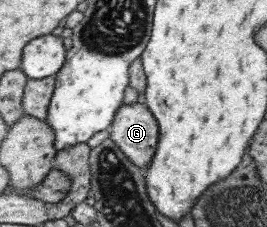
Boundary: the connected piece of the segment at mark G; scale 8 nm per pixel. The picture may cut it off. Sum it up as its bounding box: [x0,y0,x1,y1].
[110,102,159,170]

